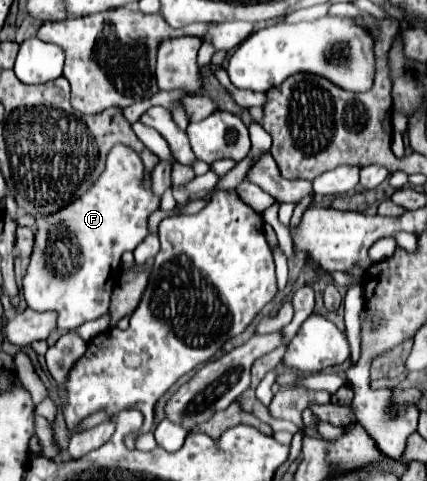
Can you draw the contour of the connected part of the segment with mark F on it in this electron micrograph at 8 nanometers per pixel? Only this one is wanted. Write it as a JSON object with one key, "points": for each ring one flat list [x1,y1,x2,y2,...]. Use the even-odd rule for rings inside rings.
{"points":[[114,145,104,173,90,189,52,215,32,217,34,249,22,279,22,293,30,309,56,311,56,327,70,331,108,311,110,291,118,281,120,257,148,235,148,217,160,209,160,197,144,187,146,169,140,155,126,145]]}

